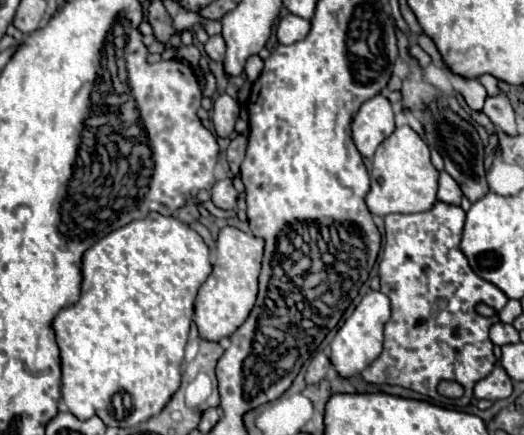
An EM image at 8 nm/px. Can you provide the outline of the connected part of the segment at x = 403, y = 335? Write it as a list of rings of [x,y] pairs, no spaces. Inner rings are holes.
[[[436,201],[436,205],[426,213],[412,213],[412,215],[386,215],[386,245],[382,263],[378,267],[378,277],[382,285],[382,293],[390,297],[392,315],[388,323],[384,325],[384,351],[382,355],[366,369],[362,371],[362,377],[370,383],[378,385],[400,385],[408,387],[420,395],[430,397],[436,403],[442,403],[446,407],[466,407],[472,399],[472,389],[482,377],[486,377],[494,365],[496,357],[492,353],[494,345],[488,337],[490,325],[494,325],[494,317],[482,317],[476,313],[478,303],[486,303],[492,309],[500,311],[508,297],[496,287],[490,285],[490,281],[478,277],[464,253],[460,251],[460,239],[462,239],[462,225],[464,225],[464,211],[462,207],[446,205],[442,201]],[[440,381],[458,381],[464,387],[464,397],[460,399],[446,399],[438,393]]]

